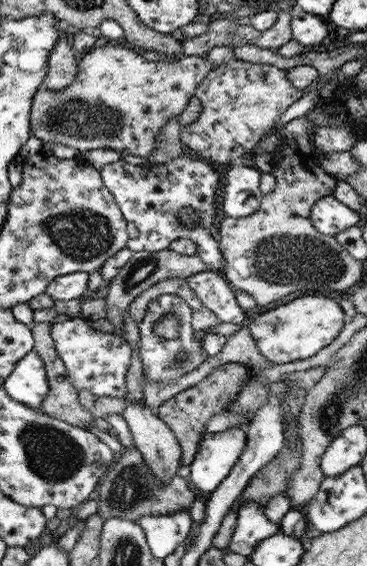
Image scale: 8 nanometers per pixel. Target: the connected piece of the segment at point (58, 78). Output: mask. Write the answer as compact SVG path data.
M69 35L58 40L58 44L54 46L53 53L48 59L48 68L43 86L59 91L66 88L77 75L77 64L79 56L75 54L70 44Z

